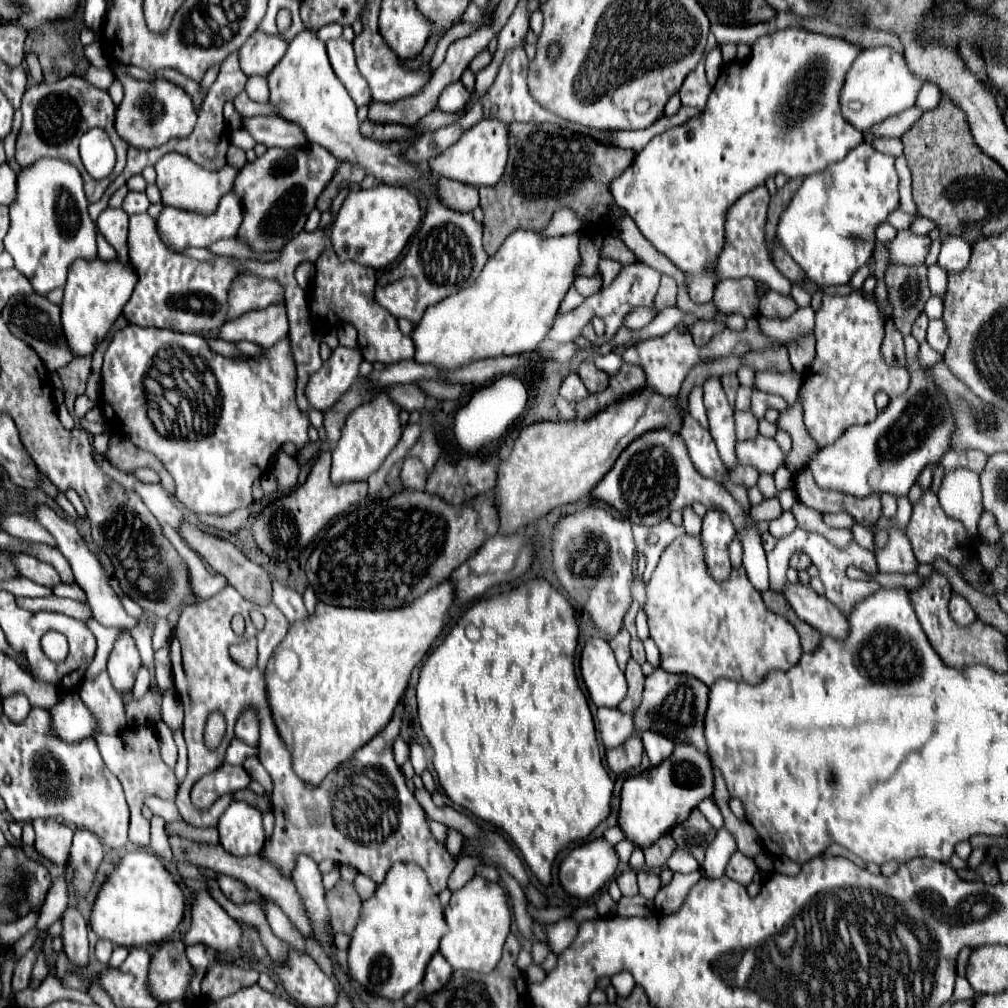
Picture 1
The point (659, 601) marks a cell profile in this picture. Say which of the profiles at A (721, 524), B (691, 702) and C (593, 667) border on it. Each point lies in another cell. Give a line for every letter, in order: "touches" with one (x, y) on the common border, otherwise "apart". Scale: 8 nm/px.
A: touches (707, 567)
B: touches (684, 674)
C: apart

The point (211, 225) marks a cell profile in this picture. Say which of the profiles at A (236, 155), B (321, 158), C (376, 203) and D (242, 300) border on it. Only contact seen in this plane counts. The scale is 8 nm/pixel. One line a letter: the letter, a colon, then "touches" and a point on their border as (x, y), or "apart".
A: apart
B: touches (242, 210)
C: apart
D: apart

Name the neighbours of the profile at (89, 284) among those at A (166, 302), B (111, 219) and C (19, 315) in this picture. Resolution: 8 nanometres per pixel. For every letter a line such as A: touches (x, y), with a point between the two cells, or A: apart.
A: touches (134, 286)
B: touches (122, 261)
C: touches (64, 332)

